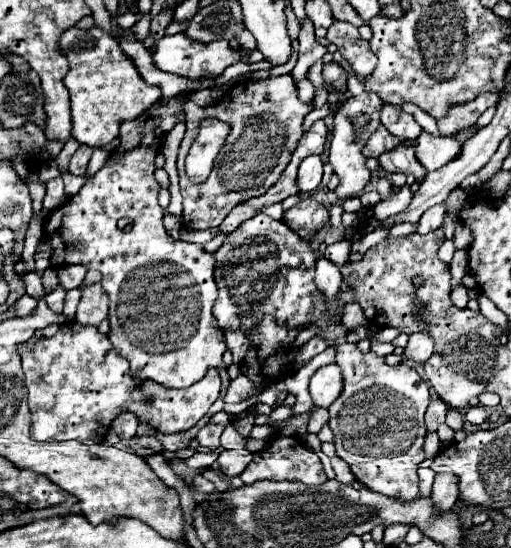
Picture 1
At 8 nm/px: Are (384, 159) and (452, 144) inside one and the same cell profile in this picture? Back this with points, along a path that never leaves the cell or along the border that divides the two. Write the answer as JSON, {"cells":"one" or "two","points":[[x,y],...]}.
{"cells":"two","points":[[414,144],[414,153],[417,157],[417,160],[428,171]]}

